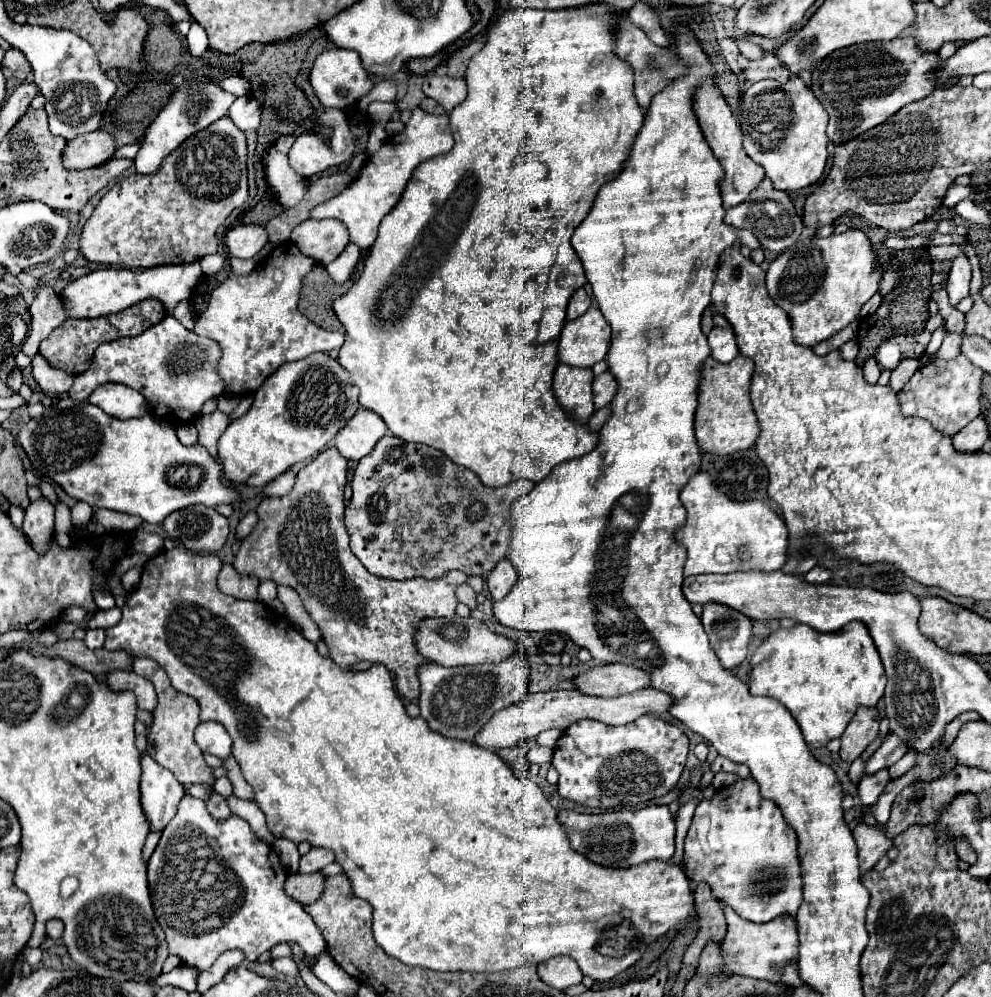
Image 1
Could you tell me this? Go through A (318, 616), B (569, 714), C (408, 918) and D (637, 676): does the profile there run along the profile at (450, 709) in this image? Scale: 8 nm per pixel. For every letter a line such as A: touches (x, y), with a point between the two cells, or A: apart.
A: touches (418, 679)
B: touches (498, 711)
C: touches (441, 733)
D: apart

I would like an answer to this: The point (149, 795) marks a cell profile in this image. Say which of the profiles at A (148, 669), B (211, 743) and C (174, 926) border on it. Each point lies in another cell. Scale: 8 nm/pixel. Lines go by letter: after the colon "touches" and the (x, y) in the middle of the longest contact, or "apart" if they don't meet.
A: touches (164, 767)
B: apart
C: touches (174, 815)

